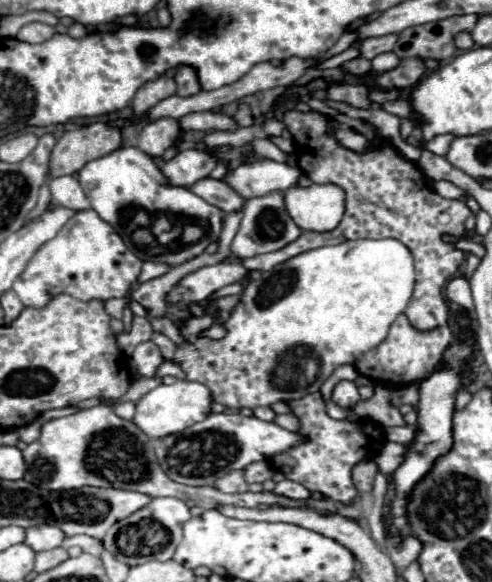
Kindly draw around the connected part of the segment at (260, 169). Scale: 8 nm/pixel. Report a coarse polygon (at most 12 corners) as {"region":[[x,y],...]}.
{"region":[[269,158],[223,178],[243,200],[287,190],[299,168]]}

